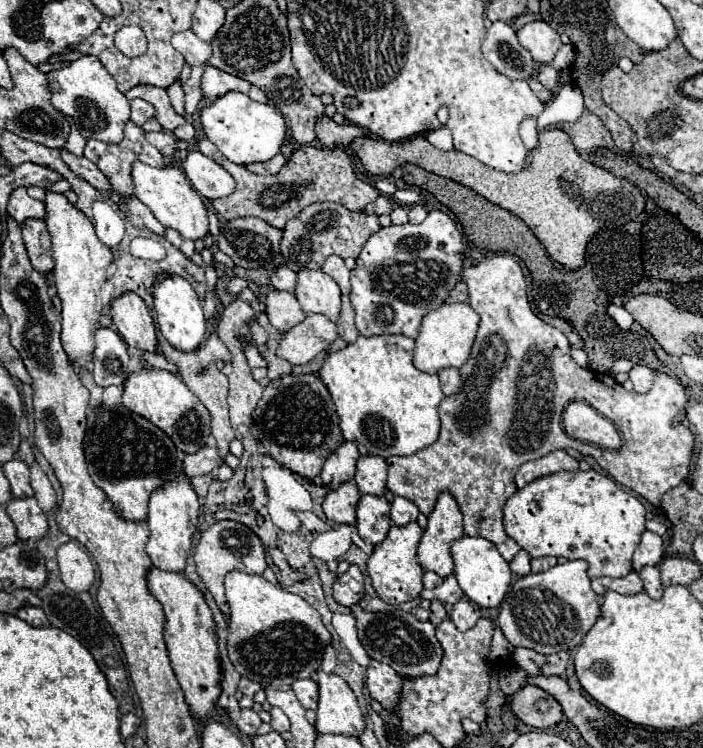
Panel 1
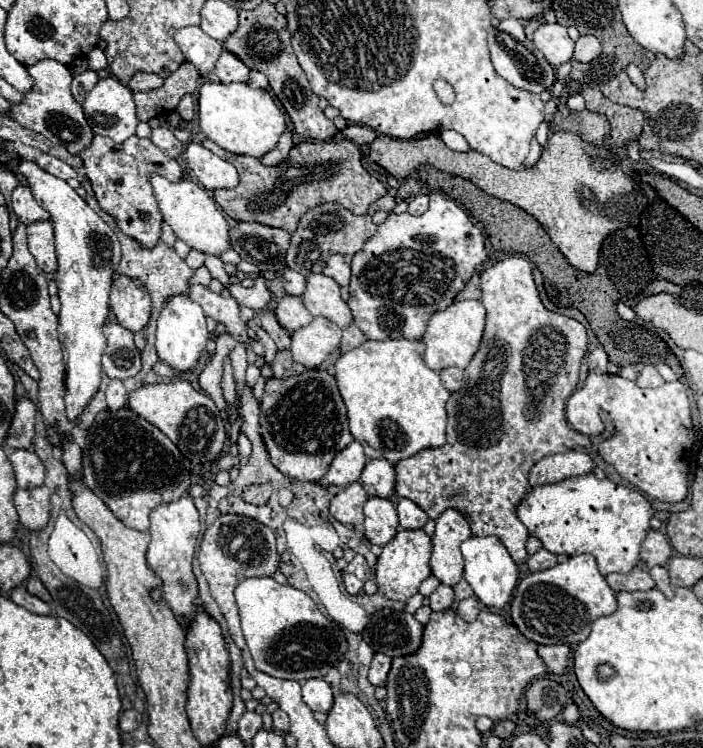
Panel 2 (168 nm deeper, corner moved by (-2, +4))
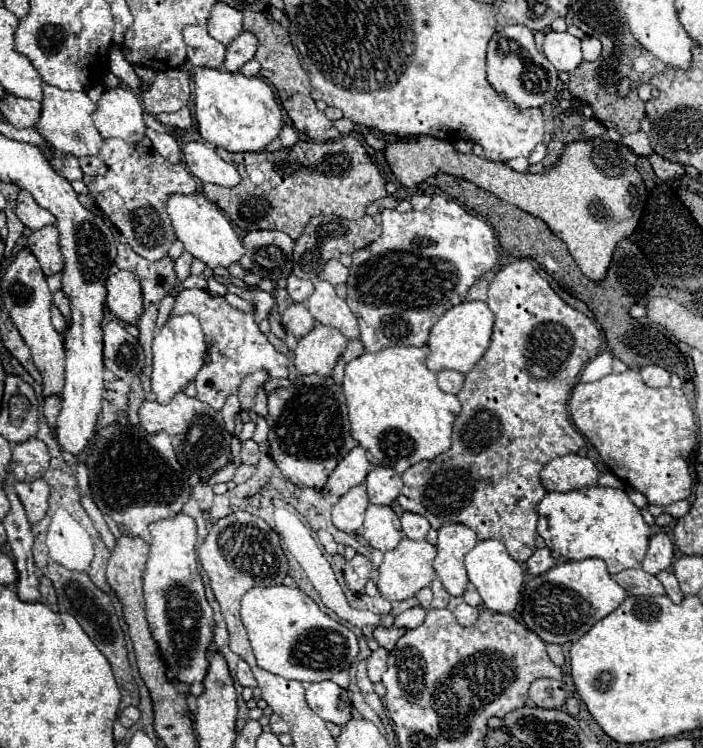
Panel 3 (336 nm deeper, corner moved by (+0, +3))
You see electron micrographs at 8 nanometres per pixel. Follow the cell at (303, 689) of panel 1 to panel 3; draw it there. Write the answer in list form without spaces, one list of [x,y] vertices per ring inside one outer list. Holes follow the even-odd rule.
[[[333,681],[307,685],[307,703],[321,719],[339,727],[343,727],[353,717],[353,703],[347,695],[347,689],[341,689]]]

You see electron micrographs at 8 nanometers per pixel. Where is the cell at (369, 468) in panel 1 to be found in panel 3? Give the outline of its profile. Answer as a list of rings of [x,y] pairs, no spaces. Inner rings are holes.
[[[375,467],[373,471],[369,471],[365,487],[367,487],[367,495],[369,495],[371,503],[391,505],[397,499],[399,491],[403,487],[403,481],[395,469]]]

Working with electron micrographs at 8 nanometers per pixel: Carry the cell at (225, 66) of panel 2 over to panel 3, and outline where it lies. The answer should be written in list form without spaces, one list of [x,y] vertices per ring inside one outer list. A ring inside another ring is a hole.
[[[243,31],[237,39],[231,41],[231,45],[227,47],[227,55],[225,55],[225,69],[231,73],[239,73],[239,69],[251,61],[255,57],[257,51],[257,39],[255,35],[251,35],[251,31]]]

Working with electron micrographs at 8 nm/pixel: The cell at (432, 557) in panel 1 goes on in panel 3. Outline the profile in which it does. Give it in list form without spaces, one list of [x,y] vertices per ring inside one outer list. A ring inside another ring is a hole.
[[[445,525],[439,529],[435,571],[443,581],[445,589],[453,597],[463,597],[463,591],[469,583],[463,557],[477,545],[477,535],[465,525]]]

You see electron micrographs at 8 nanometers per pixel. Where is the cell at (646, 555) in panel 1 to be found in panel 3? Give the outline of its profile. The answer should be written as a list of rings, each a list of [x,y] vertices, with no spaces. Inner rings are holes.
[[[657,533],[649,539],[649,549],[643,559],[643,569],[651,575],[657,575],[659,571],[671,569],[675,557],[673,541],[665,533]]]

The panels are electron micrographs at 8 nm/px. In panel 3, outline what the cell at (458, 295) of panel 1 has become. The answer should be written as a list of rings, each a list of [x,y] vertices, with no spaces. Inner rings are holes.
[[[481,277],[471,289],[469,289],[469,293],[465,295],[465,299],[463,301],[487,301],[487,287],[489,287],[489,281],[485,279],[485,277]]]

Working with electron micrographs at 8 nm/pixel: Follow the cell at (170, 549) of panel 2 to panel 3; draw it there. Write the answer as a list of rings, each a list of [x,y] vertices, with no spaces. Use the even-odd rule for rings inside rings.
[[[183,513],[155,521],[151,525],[151,551],[143,575],[145,613],[153,639],[157,641],[159,655],[165,663],[165,675],[171,683],[187,683],[189,695],[199,697],[205,687],[207,653],[213,641],[213,609],[205,599],[203,579],[197,569],[197,527],[195,521]]]

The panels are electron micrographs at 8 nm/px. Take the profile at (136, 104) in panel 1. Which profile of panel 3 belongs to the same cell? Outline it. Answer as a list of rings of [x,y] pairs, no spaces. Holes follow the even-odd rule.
[[[169,69],[159,71],[155,83],[149,91],[141,95],[143,107],[151,115],[159,113],[175,113],[187,105],[191,93],[191,79],[187,71]]]

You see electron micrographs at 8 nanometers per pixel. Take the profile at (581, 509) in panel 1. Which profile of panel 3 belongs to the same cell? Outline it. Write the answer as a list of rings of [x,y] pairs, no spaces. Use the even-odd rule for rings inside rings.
[[[597,485],[569,493],[547,493],[537,505],[537,513],[539,535],[551,551],[557,551],[565,559],[603,559],[611,575],[623,569],[641,567],[651,539],[651,527],[643,521],[641,511],[631,503],[625,491]]]

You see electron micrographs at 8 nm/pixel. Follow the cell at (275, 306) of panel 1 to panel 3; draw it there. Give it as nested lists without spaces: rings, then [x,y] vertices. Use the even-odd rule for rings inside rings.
[[[293,303],[283,313],[283,327],[289,333],[293,333],[295,339],[301,339],[303,335],[307,335],[315,327],[315,319],[313,319],[313,315],[307,311],[307,307],[303,303]]]

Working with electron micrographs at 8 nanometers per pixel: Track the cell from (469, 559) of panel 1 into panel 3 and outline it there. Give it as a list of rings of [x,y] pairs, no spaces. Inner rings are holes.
[[[495,539],[479,541],[467,555],[465,555],[465,567],[469,573],[469,581],[477,587],[483,605],[497,613],[511,613],[515,611],[520,601],[521,589],[523,587],[523,569],[521,565],[507,553],[505,545]]]

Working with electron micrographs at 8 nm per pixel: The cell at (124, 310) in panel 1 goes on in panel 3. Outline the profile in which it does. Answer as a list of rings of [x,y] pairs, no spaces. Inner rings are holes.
[[[115,271],[105,281],[107,287],[107,307],[111,313],[125,321],[135,325],[143,313],[143,297],[139,279],[131,271]]]

